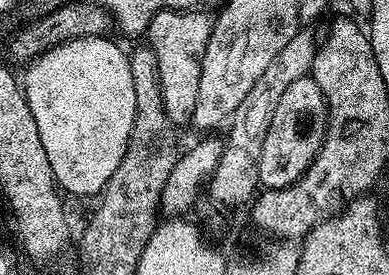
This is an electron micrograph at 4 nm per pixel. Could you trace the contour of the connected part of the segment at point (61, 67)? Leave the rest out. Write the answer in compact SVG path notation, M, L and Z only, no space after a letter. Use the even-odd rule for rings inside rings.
M77 37L71 41L61 41L46 53L40 54L25 66L24 92L26 102L32 111L32 119L36 119L36 131L40 131L40 143L44 143L44 155L48 155L48 163L52 163L52 175L58 181L59 190L75 193L78 197L90 197L101 194L102 188L112 179L112 171L120 167L120 159L124 159L124 151L132 135L132 123L136 119L136 87L132 87L132 71L127 50L121 49L110 37Z

